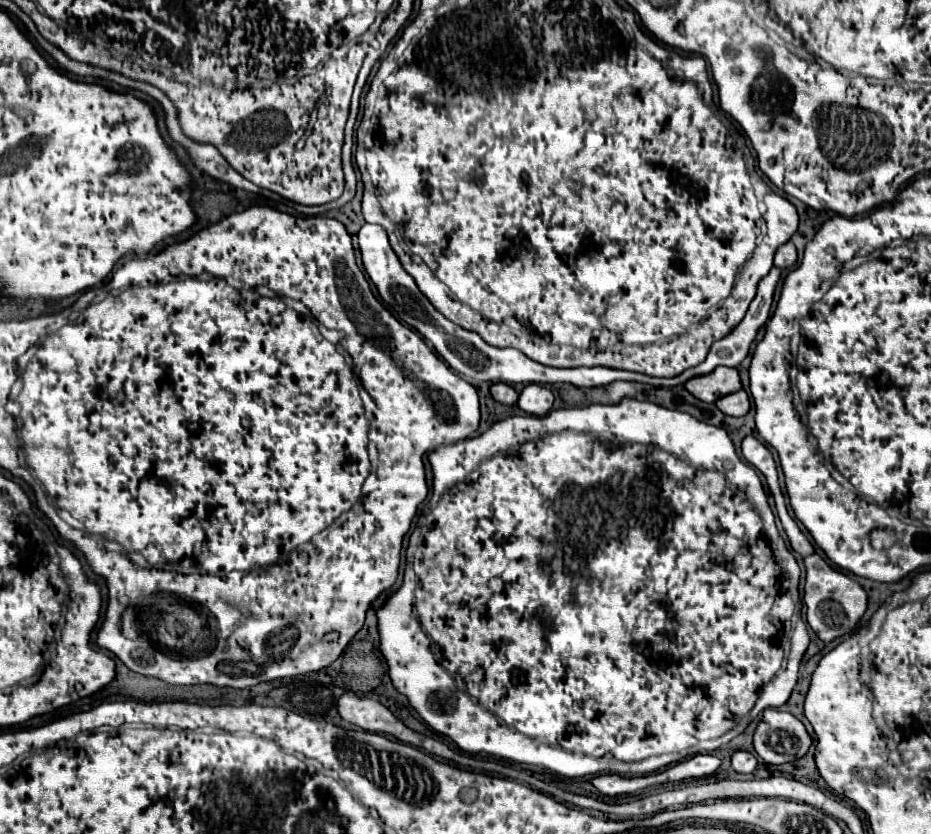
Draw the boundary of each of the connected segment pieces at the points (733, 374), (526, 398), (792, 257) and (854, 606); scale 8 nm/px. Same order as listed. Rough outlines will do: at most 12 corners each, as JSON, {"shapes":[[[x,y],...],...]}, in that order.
{"shapes":[[[717,367],[685,389],[705,403],[743,389],[737,369]],[[533,383],[521,391],[517,405],[529,415],[545,415],[553,393]],[[791,241],[777,249],[775,267],[789,269],[797,261]],[[805,557],[807,621],[825,643],[867,609],[855,579]]]}

